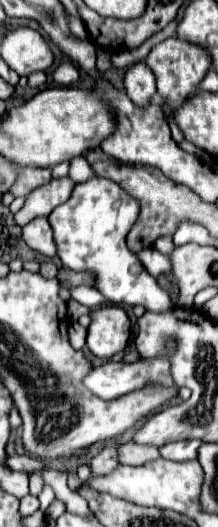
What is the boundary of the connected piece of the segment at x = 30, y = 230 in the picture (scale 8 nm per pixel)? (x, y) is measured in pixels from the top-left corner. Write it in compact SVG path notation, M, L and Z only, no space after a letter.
M36 217L28 225L24 225L22 227L22 239L30 249L42 253L44 257L54 257L56 255L52 229L50 229L50 223L48 223L46 217Z

